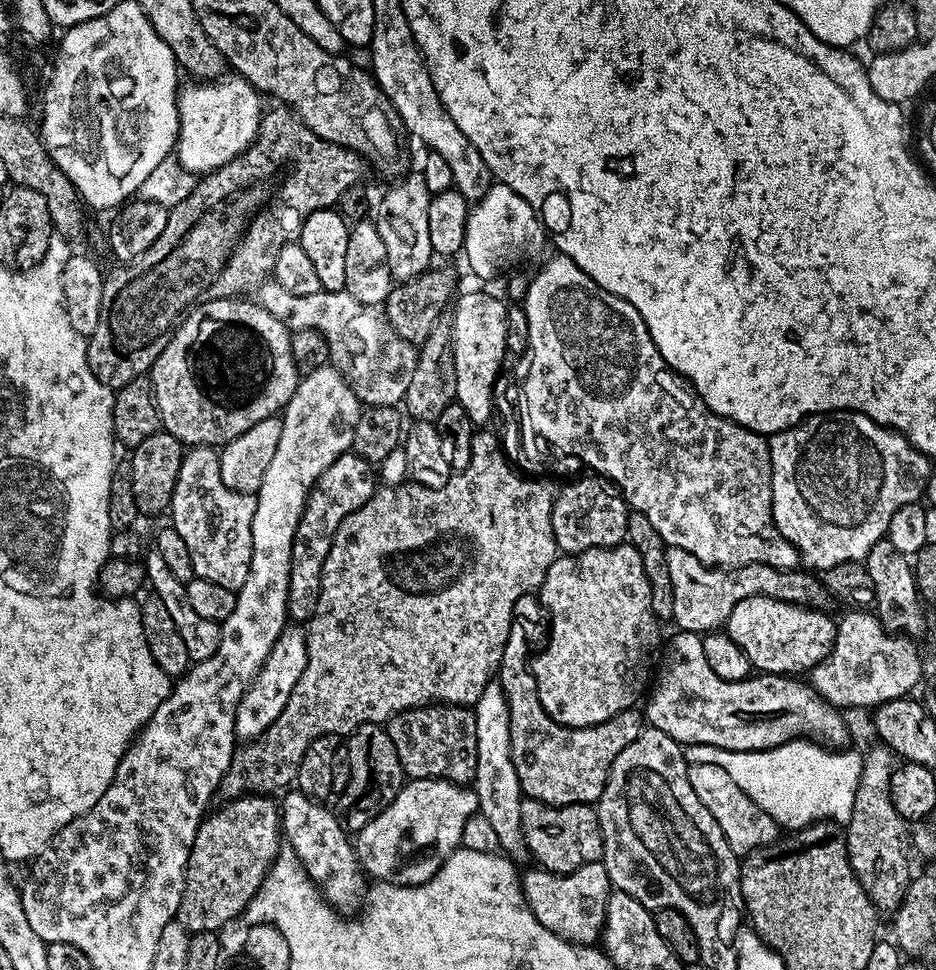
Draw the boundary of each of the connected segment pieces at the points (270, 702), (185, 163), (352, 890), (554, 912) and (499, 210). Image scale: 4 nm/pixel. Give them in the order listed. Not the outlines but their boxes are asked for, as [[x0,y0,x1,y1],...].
[[236,627,308,741],[174,74,262,174],[278,790,366,913],[522,860,610,946],[462,183,546,280]]

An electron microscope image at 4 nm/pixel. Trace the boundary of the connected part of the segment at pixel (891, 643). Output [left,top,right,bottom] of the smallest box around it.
[810,610,920,710]

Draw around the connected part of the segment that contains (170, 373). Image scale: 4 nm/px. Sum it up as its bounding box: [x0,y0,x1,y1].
[150,298,300,446]

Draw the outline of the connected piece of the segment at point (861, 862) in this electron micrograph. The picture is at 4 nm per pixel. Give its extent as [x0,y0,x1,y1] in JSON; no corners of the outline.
[846,742,914,914]

